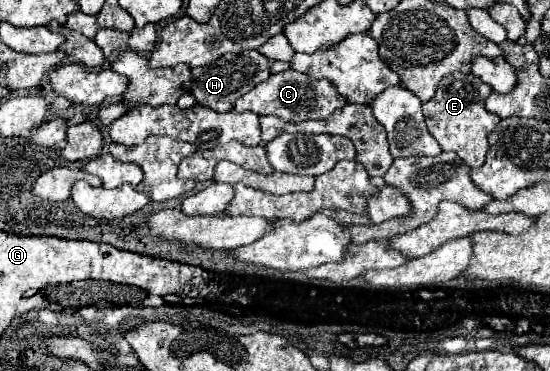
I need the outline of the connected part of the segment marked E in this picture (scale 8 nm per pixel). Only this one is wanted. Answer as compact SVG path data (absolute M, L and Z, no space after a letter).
M454 73L448 75L438 83L436 95L422 105L426 125L430 135L438 141L442 151L454 151L460 155L464 163L470 167L482 167L486 151L488 151L488 135L494 131L498 125L500 117L494 113L488 113L484 109L484 101L492 93L490 85L480 81L474 75L464 75L464 73Z

